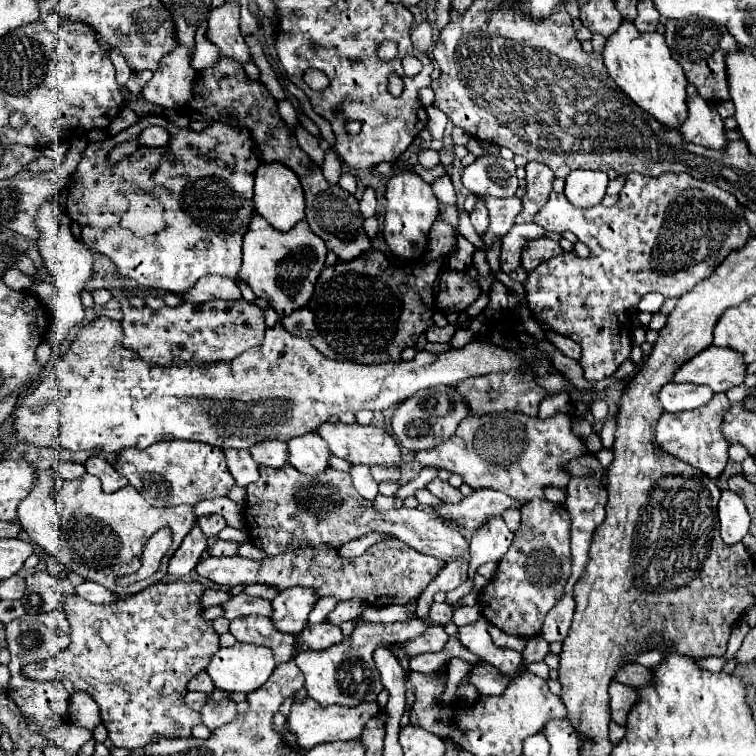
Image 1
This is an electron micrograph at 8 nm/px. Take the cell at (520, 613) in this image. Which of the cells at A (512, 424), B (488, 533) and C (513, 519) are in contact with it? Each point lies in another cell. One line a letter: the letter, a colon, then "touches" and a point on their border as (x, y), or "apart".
A: touches (535, 498)
B: touches (507, 550)
C: touches (520, 522)

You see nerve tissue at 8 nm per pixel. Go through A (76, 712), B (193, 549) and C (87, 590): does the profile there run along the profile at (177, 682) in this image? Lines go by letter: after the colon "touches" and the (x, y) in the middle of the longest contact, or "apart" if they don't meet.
A: touches (94, 700)
B: touches (177, 578)
C: touches (98, 603)

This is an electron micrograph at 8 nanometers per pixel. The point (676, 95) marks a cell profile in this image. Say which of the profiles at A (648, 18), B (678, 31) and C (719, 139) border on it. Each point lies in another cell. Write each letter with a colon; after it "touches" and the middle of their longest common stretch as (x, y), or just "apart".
A: touches (640, 31)
B: touches (675, 59)
C: touches (687, 111)

